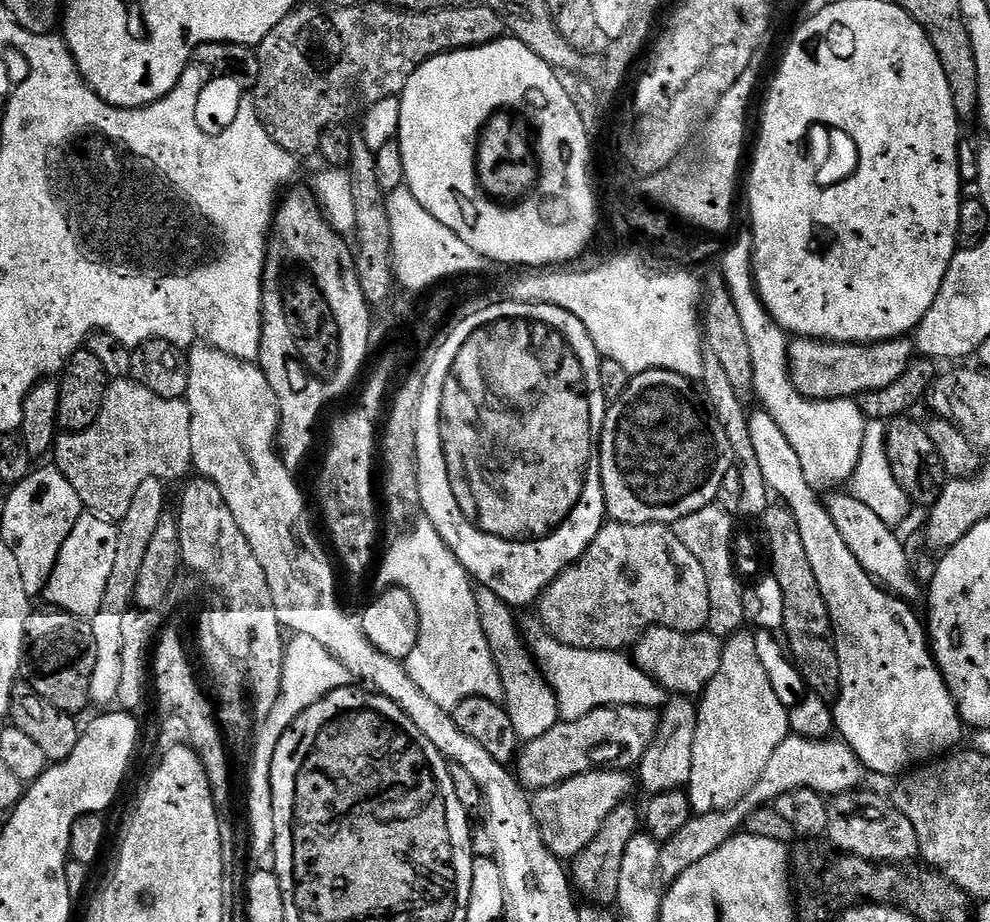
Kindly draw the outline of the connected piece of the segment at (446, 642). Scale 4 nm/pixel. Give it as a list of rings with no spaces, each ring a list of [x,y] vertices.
[[[423,518],[417,519],[405,532],[408,533],[398,537],[389,546],[388,553],[380,564],[380,573],[377,574],[376,580],[384,584],[380,586],[406,589],[410,598],[414,598],[418,606],[420,637],[406,661],[410,678],[418,682],[418,686],[428,698],[438,702],[438,706],[449,710],[456,709],[462,701],[471,696],[481,696],[497,702],[503,701],[506,696],[504,683],[496,669],[492,648],[482,630],[482,618],[478,614],[476,588],[472,577],[462,566],[462,562],[458,562],[450,546],[442,542],[438,530],[434,530],[430,521]]]

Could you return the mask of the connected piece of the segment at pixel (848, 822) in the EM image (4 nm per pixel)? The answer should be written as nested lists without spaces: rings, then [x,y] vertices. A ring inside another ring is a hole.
[[[853,790],[831,797],[828,805],[827,839],[841,852],[861,856],[864,860],[878,864],[904,866],[909,863],[907,860],[917,859],[920,856],[920,843],[910,818],[899,812],[892,805],[891,799],[863,796],[862,793],[863,791]]]

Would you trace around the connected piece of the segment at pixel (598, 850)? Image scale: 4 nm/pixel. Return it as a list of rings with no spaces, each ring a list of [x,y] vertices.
[[[625,802],[616,808],[614,814],[606,818],[594,842],[590,842],[590,846],[586,846],[586,850],[582,850],[571,861],[570,879],[575,891],[581,897],[584,895],[586,898],[584,900],[589,905],[612,906],[616,904],[618,878],[622,875],[622,858],[626,854],[626,846],[630,846],[630,838],[634,838],[642,828],[641,813],[635,812],[630,805],[631,803]]]

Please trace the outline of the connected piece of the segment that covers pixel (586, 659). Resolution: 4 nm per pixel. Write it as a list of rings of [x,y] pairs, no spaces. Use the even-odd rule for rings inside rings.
[[[533,622],[529,628],[526,628],[526,643],[532,655],[536,657],[536,663],[540,665],[540,671],[548,679],[548,685],[552,687],[554,694],[558,698],[558,710],[560,711],[561,720],[577,720],[599,708],[638,706],[639,708],[659,709],[665,703],[665,688],[653,676],[647,676],[637,666],[635,659],[628,657],[627,660],[624,654],[621,654],[619,651],[591,652],[590,650],[582,650],[581,648],[571,648],[555,640],[544,629],[543,624],[539,622]]]

